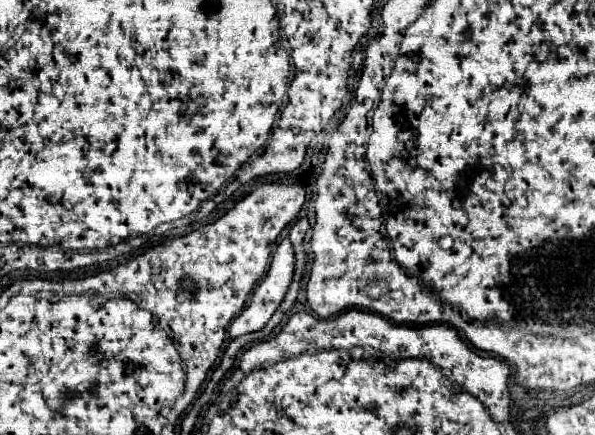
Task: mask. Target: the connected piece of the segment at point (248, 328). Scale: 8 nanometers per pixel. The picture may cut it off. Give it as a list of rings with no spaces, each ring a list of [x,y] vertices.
[[[283,238],[281,244],[279,244],[279,248],[275,250],[275,254],[273,254],[273,258],[271,258],[271,266],[269,266],[267,274],[265,274],[263,280],[259,280],[259,284],[255,286],[249,306],[231,322],[231,326],[229,326],[229,336],[231,336],[231,338],[239,338],[239,336],[243,336],[243,334],[257,332],[257,330],[263,330],[263,328],[265,328],[267,320],[271,320],[271,316],[275,314],[275,310],[277,310],[279,304],[283,302],[283,296],[287,294],[287,288],[289,288],[289,284],[291,284],[293,272],[295,272],[295,254],[293,254],[293,248],[291,248],[289,238]]]

